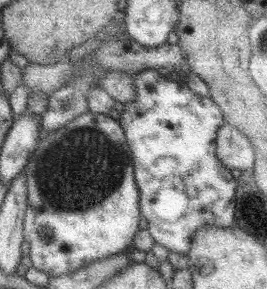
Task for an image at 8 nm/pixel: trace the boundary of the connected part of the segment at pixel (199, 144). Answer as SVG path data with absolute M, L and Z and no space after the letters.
M143 69L133 74L133 82L135 82L135 99L131 103L125 103L123 111L119 114L118 123L124 130L127 151L130 153L132 159L134 182L138 191L138 208L140 216L147 221L147 231L155 244L164 246L168 251L179 252L185 255L189 251L189 243L193 239L193 233L200 230L201 226L218 226L219 229L225 229L227 226L233 224L233 200L235 200L235 192L237 189L237 180L231 176L232 169L227 168L219 162L215 155L215 138L217 136L217 129L223 124L221 109L215 104L209 96L197 96L186 85L179 85L179 82L172 76L161 76L156 69Z

